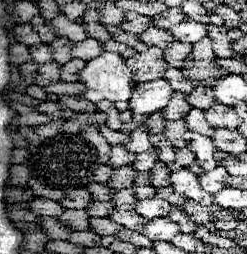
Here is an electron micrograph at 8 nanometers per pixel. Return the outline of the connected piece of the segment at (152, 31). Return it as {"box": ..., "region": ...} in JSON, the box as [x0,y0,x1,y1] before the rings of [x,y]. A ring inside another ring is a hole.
{"box":[138,27,176,49],"region":[[[150,27],[150,29],[146,29],[140,37],[138,37],[142,43],[146,43],[146,45],[154,45],[154,47],[160,47],[160,49],[164,49],[164,47],[168,47],[172,41],[176,41],[174,37],[170,37],[166,31],[162,31],[162,29],[158,29],[158,27]]]}

